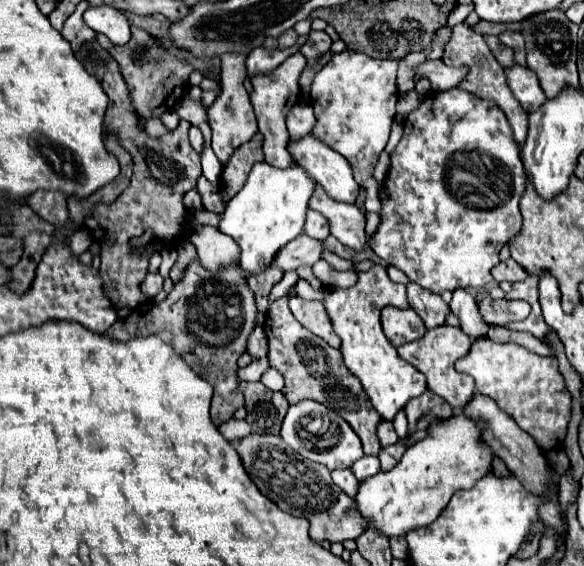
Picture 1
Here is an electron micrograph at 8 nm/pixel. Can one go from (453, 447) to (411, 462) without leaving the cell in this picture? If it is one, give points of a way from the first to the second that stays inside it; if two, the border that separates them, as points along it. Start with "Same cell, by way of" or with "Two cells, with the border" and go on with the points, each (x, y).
Same cell, by way of (434, 458)

